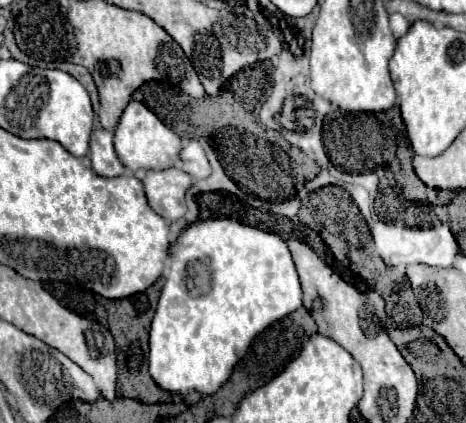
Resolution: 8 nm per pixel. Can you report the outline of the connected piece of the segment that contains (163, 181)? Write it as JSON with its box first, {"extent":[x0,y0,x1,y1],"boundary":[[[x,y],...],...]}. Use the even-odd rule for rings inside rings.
{"extent":[144,169,194,221],"boundary":[[[180,169],[146,171],[144,189],[150,207],[166,221],[178,221],[186,213],[186,191],[194,185],[192,175]]]}

